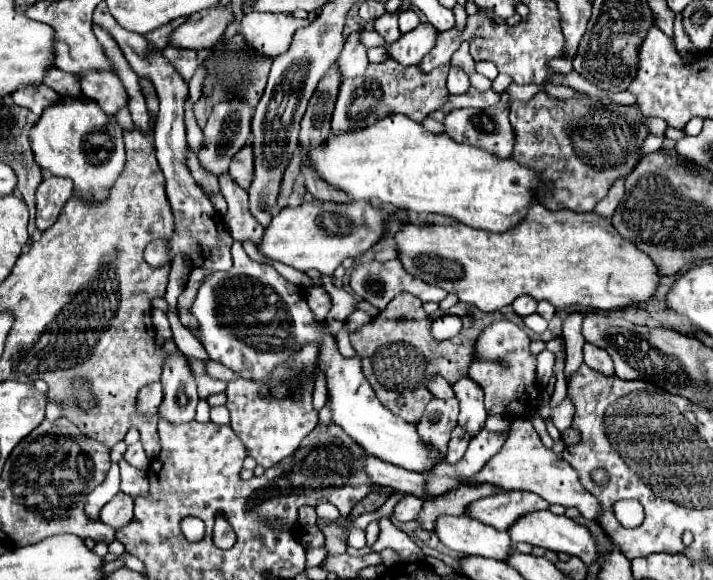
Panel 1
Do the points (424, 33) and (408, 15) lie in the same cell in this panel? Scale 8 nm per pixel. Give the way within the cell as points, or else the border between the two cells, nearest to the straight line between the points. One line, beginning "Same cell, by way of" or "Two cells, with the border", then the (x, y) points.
Two cells, with the border (400, 34), (406, 34), (407, 32), (410, 32), (411, 30), (413, 30), (413, 28), (416, 28), (420, 23)

